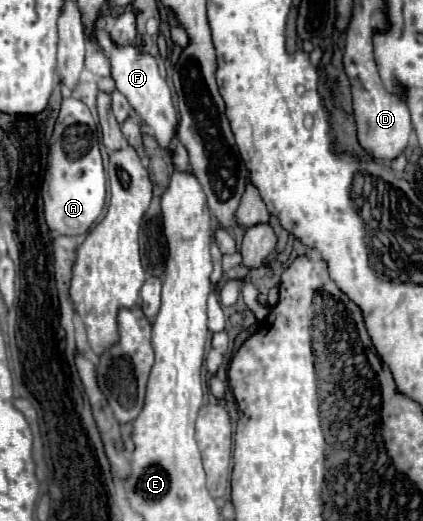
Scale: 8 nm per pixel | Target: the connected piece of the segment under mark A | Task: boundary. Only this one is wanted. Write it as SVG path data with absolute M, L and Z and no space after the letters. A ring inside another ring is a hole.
M64 97L54 125L48 155L48 191L44 197L44 219L52 231L60 235L84 235L90 225L100 217L106 205L106 175L98 147L96 121L84 101Z

